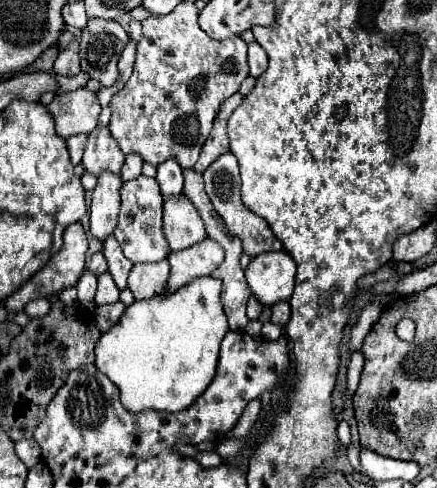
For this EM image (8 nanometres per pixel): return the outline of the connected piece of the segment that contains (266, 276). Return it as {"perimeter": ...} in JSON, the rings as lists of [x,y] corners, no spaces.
{"perimeter":[[[283,250],[263,252],[251,258],[245,268],[245,278],[255,298],[265,306],[273,306],[279,300],[291,298],[295,286],[295,262]]]}

